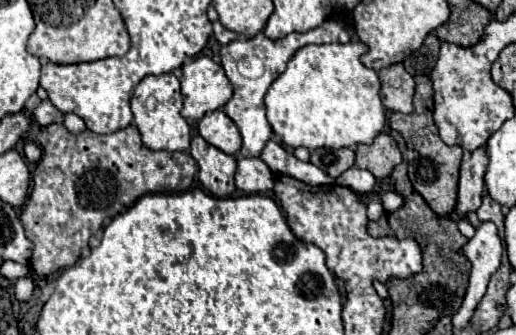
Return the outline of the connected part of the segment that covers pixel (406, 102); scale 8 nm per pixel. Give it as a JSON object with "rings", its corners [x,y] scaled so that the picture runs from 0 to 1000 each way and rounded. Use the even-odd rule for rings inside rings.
{"rings":[[[760,191],[733,215],[736,233],[736,287],[740,310],[756,334],[798,334],[798,287],[802,287],[802,239],[783,209],[779,191]]]}

